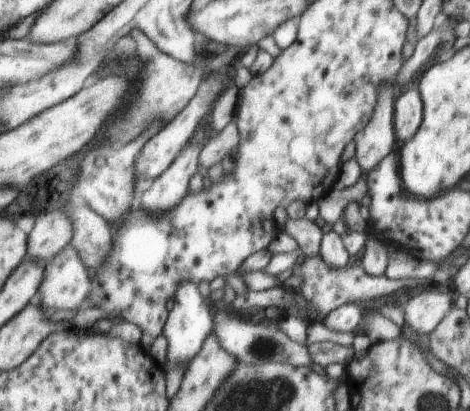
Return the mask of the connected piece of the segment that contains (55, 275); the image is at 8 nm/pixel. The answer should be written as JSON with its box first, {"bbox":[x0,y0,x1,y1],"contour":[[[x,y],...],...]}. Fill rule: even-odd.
{"bbox":[40,246,92,311],"contour":[[[72,246],[61,249],[46,263],[46,279],[42,281],[40,301],[47,310],[76,311],[92,291],[92,278],[81,255]]]}

